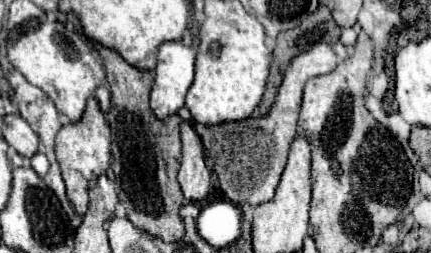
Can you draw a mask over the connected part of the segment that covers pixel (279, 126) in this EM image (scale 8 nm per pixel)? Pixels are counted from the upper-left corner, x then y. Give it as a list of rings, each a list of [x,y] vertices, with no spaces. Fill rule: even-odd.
[[[315,43],[309,51],[297,55],[289,63],[279,93],[275,97],[275,105],[265,117],[261,119],[249,117],[243,121],[221,123],[207,129],[207,133],[201,137],[207,155],[208,150],[211,152],[210,157],[206,157],[205,163],[212,171],[212,175],[221,183],[221,191],[229,201],[237,205],[249,203],[257,207],[273,199],[275,187],[287,163],[291,141],[297,135],[297,117],[301,109],[303,87],[311,77],[331,73],[335,67],[337,67],[335,51],[327,43]],[[213,149],[217,149],[215,154]]]

